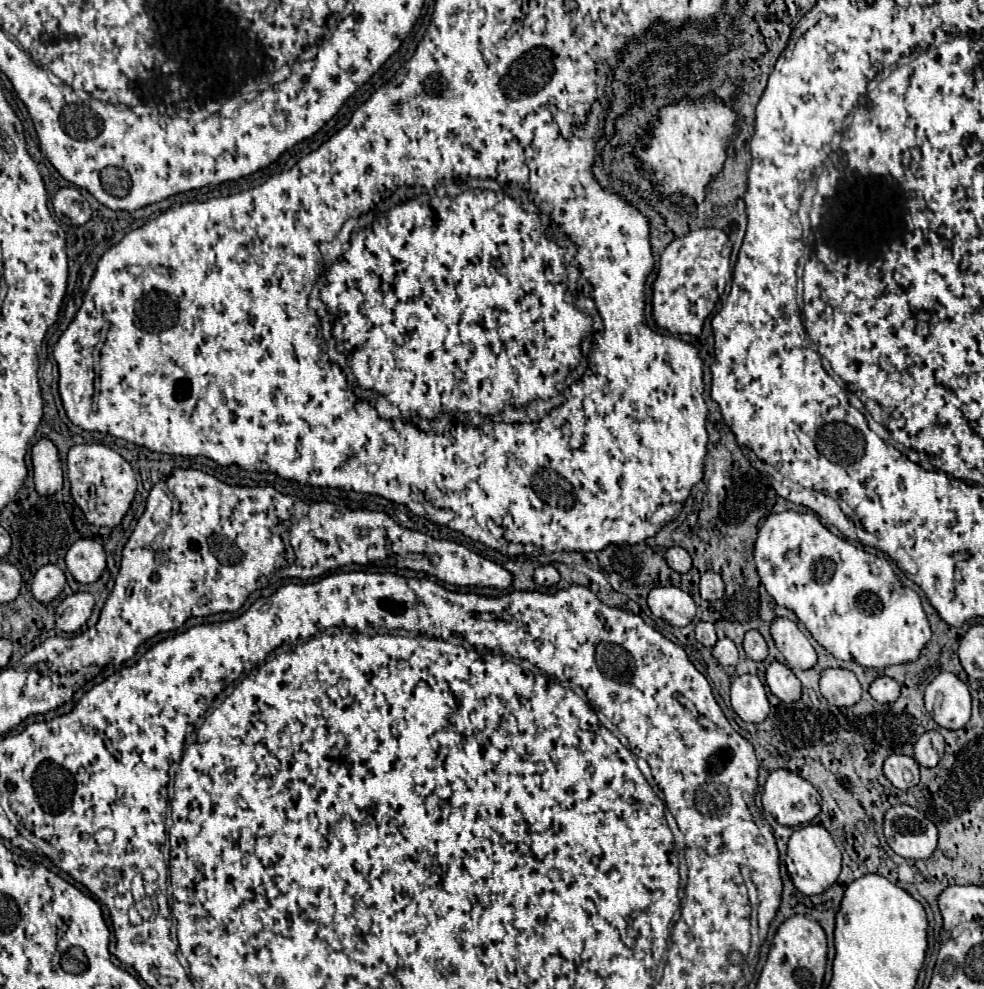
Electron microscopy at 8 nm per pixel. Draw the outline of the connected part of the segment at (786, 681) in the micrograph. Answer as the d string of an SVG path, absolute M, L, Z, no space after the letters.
M772 662L766 670L766 684L770 686L772 694L778 696L784 702L794 702L800 698L802 694L802 684L800 680L794 676L794 672L780 664L780 662Z

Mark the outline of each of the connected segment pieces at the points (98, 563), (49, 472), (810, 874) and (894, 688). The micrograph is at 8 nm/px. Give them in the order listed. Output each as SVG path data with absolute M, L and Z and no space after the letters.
M92 538L76 540L66 554L66 566L78 582L90 584L98 580L106 568L106 554L102 544Z
M40 438L32 446L32 466L38 494L50 496L62 490L62 466L58 458L58 448L54 446L52 440Z
M802 826L796 828L788 840L788 854L786 854L786 868L790 874L790 880L794 882L796 890L800 890L802 894L814 896L814 894L822 894L826 888L830 888L838 874L840 874L840 864L842 864L842 856L838 846L834 844L830 832L822 826Z
M878 676L870 688L868 688L870 696L878 702L894 702L898 696L900 696L900 686L894 678L888 678L888 676Z

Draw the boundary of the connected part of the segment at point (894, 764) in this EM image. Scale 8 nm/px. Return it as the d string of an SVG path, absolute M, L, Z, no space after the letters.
M892 754L888 760L884 760L884 776L900 790L916 786L920 782L916 760L904 754Z

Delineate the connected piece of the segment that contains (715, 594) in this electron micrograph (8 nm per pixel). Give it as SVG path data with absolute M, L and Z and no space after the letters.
M708 570L702 574L700 578L700 594L704 600L718 600L724 594L724 582L720 578L720 574Z

